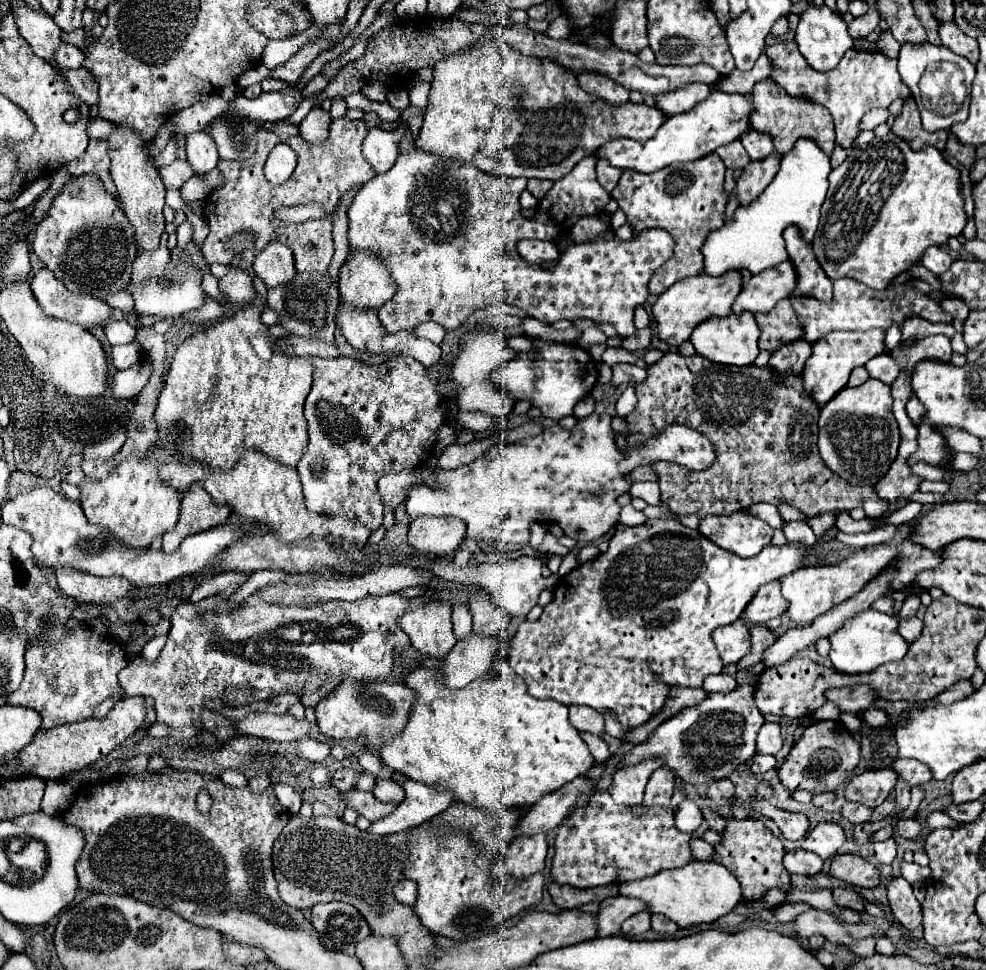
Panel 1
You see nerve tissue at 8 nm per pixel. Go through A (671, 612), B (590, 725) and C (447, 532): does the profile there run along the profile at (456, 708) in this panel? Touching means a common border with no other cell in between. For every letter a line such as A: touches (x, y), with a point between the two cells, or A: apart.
A: touches (529, 692)
B: touches (570, 721)
C: apart

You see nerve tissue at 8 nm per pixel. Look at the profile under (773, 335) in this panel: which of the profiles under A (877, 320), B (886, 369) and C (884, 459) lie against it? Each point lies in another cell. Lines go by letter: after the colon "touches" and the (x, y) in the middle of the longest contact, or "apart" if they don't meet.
A: touches (796, 318)
B: apart
C: apart

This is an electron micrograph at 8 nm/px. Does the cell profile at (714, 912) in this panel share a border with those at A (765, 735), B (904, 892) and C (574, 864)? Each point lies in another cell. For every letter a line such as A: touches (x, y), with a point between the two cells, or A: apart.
A: apart
B: apart
C: touches (656, 873)

